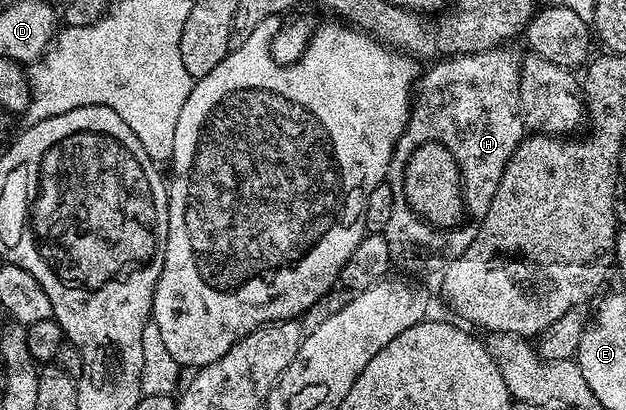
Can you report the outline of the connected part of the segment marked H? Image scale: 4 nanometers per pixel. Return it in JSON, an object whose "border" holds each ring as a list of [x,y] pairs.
{"border":[[[498,48],[495,50],[484,50],[478,54],[463,54],[460,56],[450,57],[448,60],[437,60],[432,63],[433,66],[429,71],[420,75],[419,81],[415,86],[415,97],[411,103],[411,110],[414,115],[422,114],[423,117],[429,118],[429,130],[425,130],[421,134],[421,138],[429,146],[434,146],[434,151],[447,152],[448,157],[453,158],[455,168],[463,168],[465,174],[469,176],[469,180],[473,180],[473,190],[483,194],[483,200],[492,200],[495,192],[501,183],[501,177],[505,171],[505,165],[511,160],[511,156],[517,150],[517,145],[527,137],[527,127],[525,125],[525,117],[521,115],[521,63],[520,57],[516,58],[511,51],[505,50],[509,48]]]}

